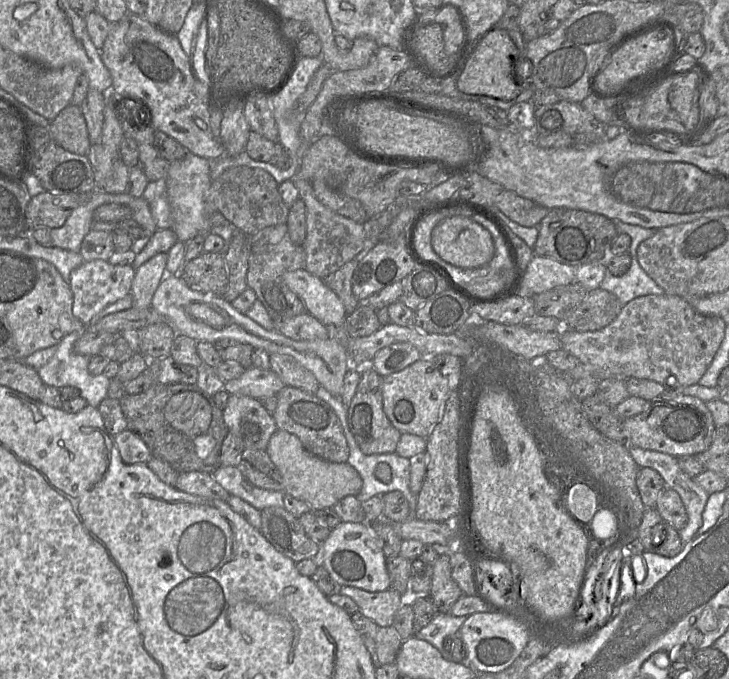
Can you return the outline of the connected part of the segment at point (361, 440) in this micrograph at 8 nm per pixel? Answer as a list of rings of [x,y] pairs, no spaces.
[[[372,367],[362,368],[355,395],[347,408],[349,430],[365,455],[394,453],[402,434],[393,427],[383,411],[382,378]]]

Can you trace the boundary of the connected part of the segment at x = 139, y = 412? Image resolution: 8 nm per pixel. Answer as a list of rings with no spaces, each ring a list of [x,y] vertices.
[[[154,383],[140,394],[123,394],[119,402],[127,422],[127,429],[147,445],[152,457],[169,464],[178,473],[196,471],[213,474],[221,467],[222,443],[229,431],[223,418],[223,410],[216,406],[213,396],[202,391],[196,384]]]

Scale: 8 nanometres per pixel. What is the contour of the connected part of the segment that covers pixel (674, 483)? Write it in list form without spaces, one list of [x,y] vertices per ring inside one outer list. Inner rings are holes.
[[[629,446],[629,452],[640,468],[656,470],[665,481],[666,488],[672,488],[679,494],[688,521],[678,532],[683,544],[689,542],[702,525],[702,513],[710,494],[681,469],[677,457],[636,446]]]

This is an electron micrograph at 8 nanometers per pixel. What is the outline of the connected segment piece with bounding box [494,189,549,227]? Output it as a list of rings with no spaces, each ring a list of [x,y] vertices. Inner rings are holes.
[[[505,189],[496,197],[494,206],[512,221],[524,227],[538,226],[549,211],[546,207]]]

